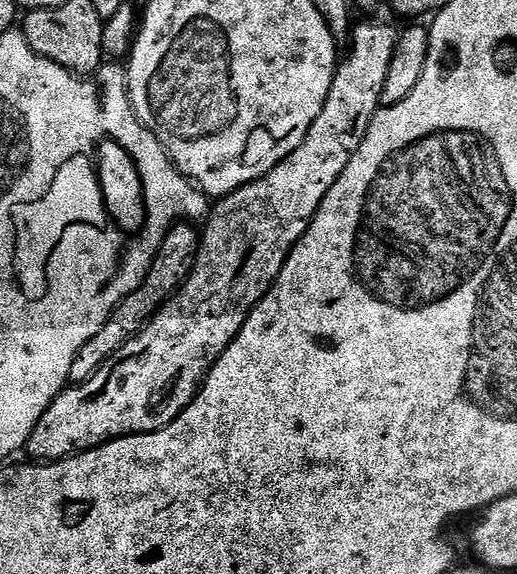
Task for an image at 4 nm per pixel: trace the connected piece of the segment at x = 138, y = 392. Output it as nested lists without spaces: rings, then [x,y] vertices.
[[[379,21],[357,25],[350,30],[351,46],[347,49],[347,58],[338,62],[325,107],[321,107],[321,115],[313,119],[303,144],[298,145],[263,177],[250,181],[248,185],[214,202],[205,218],[207,226],[199,233],[199,244],[189,272],[179,288],[160,305],[138,333],[128,338],[115,353],[104,358],[91,377],[72,384],[72,389],[64,388],[53,398],[27,436],[25,453],[31,456],[28,458],[39,463],[60,461],[63,457],[73,457],[86,449],[104,445],[107,441],[116,441],[119,437],[152,433],[174,421],[179,412],[195,398],[209,362],[222,355],[228,343],[239,334],[244,317],[275,282],[275,276],[281,271],[291,248],[303,238],[307,224],[315,218],[323,196],[345,171],[349,159],[363,142],[363,135],[372,117],[380,108],[379,95],[393,57],[397,29],[391,25],[382,25]]]

